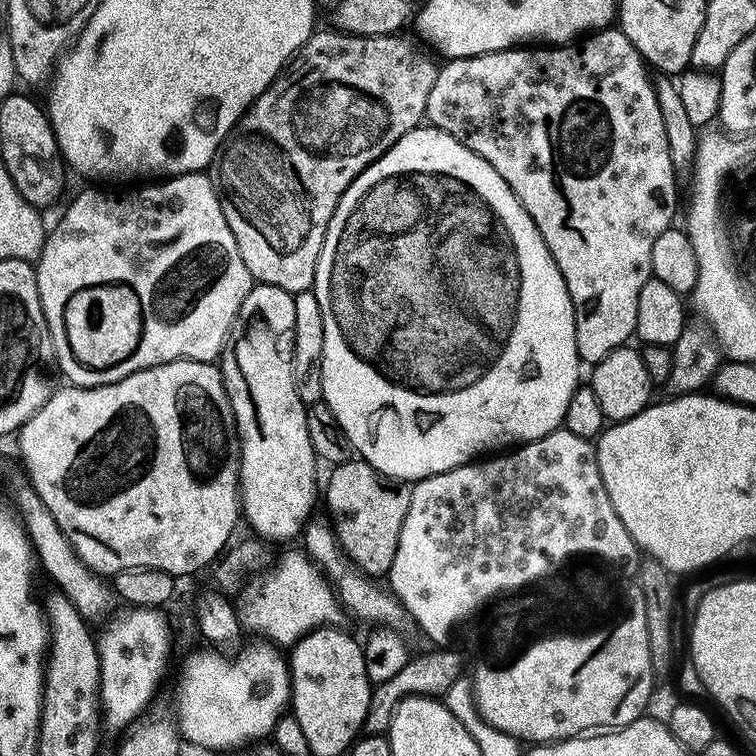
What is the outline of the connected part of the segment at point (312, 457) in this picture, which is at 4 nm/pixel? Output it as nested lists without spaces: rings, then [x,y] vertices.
[[[253,283],[250,294],[246,294],[246,302],[242,302],[242,306],[236,315],[236,320],[232,323],[232,330],[228,334],[228,343],[225,344],[223,352],[221,352],[218,357],[218,367],[224,379],[226,394],[230,398],[230,406],[234,410],[236,433],[240,439],[240,506],[242,509],[242,516],[246,524],[248,520],[249,526],[257,532],[257,534],[255,533],[257,537],[265,536],[265,538],[260,537],[265,541],[292,540],[295,536],[297,539],[297,537],[303,533],[304,525],[308,523],[310,517],[313,515],[312,507],[315,506],[316,500],[318,504],[318,488],[316,492],[316,466],[318,466],[318,459],[315,454],[314,446],[311,445],[310,435],[307,429],[308,409],[302,402],[302,398],[298,398],[298,390],[294,386],[294,378],[292,377],[295,301],[296,298],[293,293],[282,290],[278,286]]]

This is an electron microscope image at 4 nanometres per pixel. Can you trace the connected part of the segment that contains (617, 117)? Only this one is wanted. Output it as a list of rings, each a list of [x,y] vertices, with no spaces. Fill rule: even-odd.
[[[608,26],[585,35],[575,46],[517,46],[507,48],[504,52],[483,52],[481,56],[448,60],[445,65],[445,68],[443,65],[437,71],[434,90],[430,90],[427,119],[463,144],[471,145],[472,136],[477,136],[477,140],[471,145],[474,154],[486,158],[486,162],[490,162],[490,166],[494,166],[494,170],[502,174],[506,186],[510,186],[526,214],[530,214],[534,226],[538,226],[566,282],[566,290],[570,294],[576,315],[576,349],[581,361],[588,366],[600,364],[613,350],[625,347],[633,339],[638,318],[638,294],[642,291],[642,286],[653,279],[650,253],[654,251],[654,241],[658,239],[658,234],[662,234],[662,230],[673,227],[675,220],[672,219],[676,216],[678,173],[670,162],[670,146],[667,145],[662,111],[655,96],[653,77],[648,77],[649,69],[644,57],[619,27]]]

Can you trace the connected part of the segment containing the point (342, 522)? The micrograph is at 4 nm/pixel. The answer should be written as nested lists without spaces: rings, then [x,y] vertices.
[[[359,458],[335,465],[330,472],[328,489],[325,492],[323,489],[322,500],[328,503],[326,516],[336,531],[340,549],[365,576],[387,577],[394,562],[398,534],[402,534],[406,506],[410,506],[411,487],[391,476],[383,476],[377,468]]]

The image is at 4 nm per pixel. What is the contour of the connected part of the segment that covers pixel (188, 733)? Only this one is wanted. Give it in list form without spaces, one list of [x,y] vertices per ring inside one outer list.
[[[259,642],[260,644],[248,644],[236,657],[231,660],[223,651],[217,650],[212,646],[204,646],[201,652],[192,652],[188,656],[188,661],[184,664],[184,673],[180,676],[180,681],[176,684],[176,712],[174,719],[176,727],[180,730],[180,735],[185,741],[197,744],[200,748],[240,748],[243,744],[251,745],[253,742],[263,741],[271,737],[275,730],[276,723],[289,711],[290,701],[292,699],[292,677],[290,675],[290,664],[279,647],[271,642]]]

